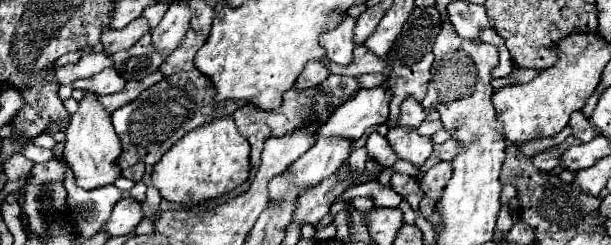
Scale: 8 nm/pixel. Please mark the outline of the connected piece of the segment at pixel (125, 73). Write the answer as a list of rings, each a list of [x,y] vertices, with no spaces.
[[[151,33],[143,35],[143,39],[137,45],[133,45],[131,49],[125,49],[125,51],[111,55],[115,71],[125,81],[143,79],[145,75],[155,73],[159,69],[159,65],[163,63],[163,59],[159,59],[155,55],[155,51],[151,51],[151,37],[149,35]]]

